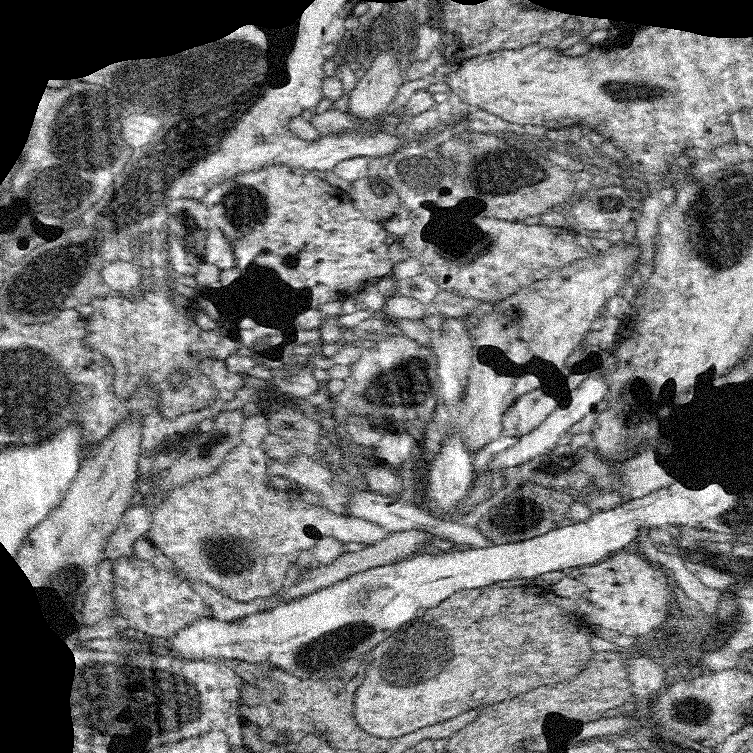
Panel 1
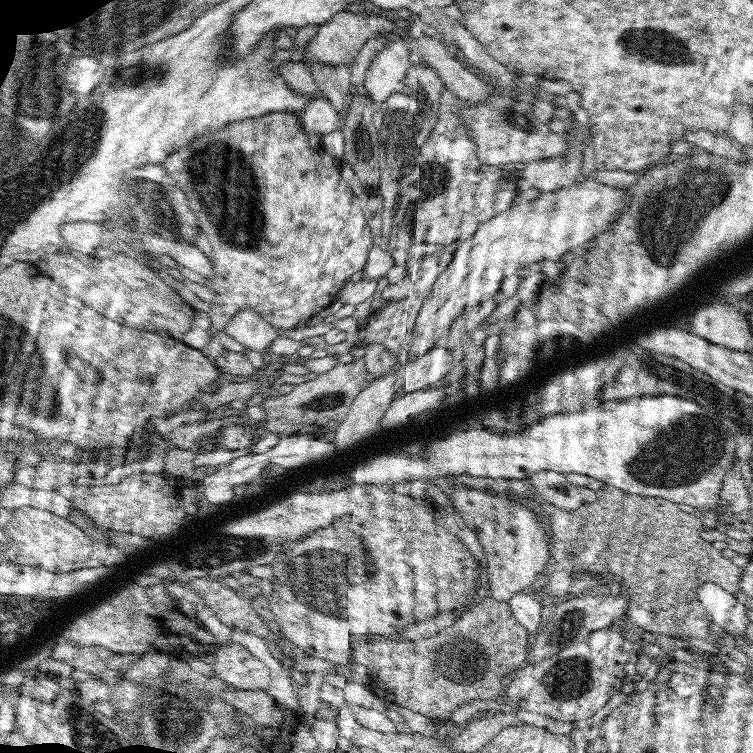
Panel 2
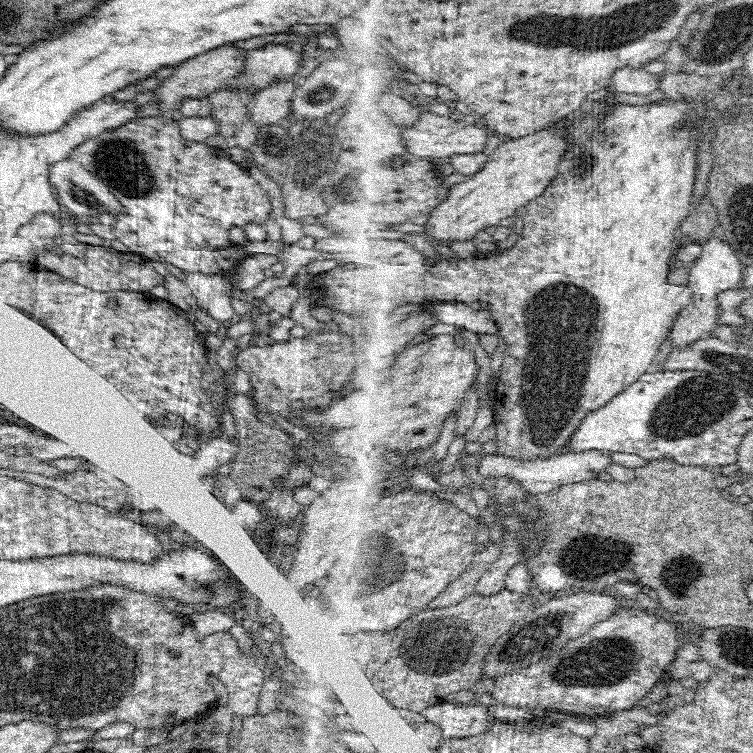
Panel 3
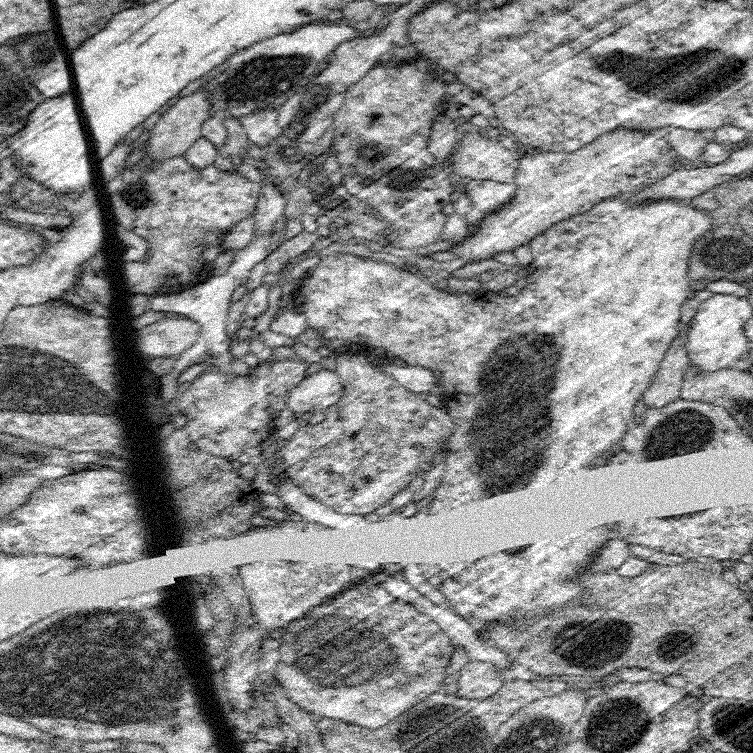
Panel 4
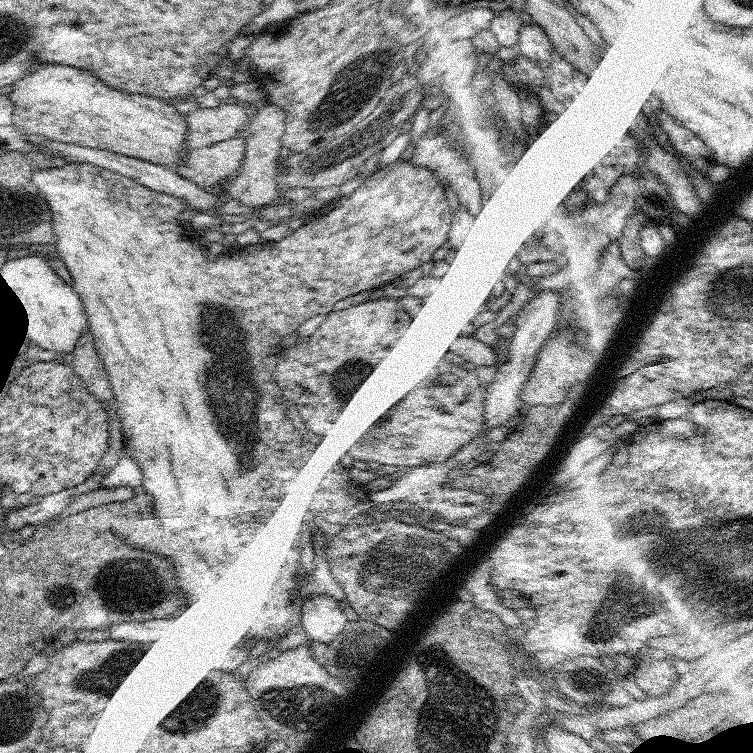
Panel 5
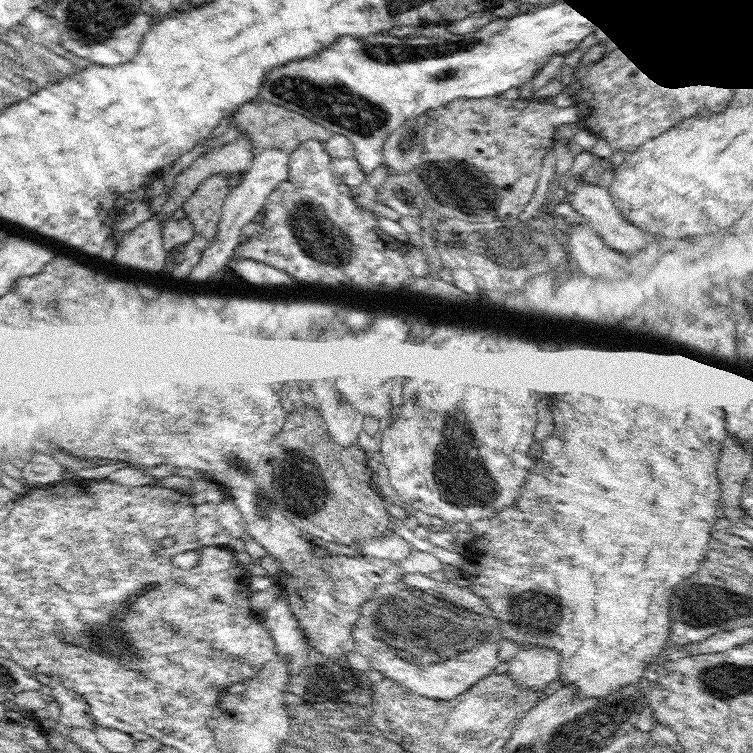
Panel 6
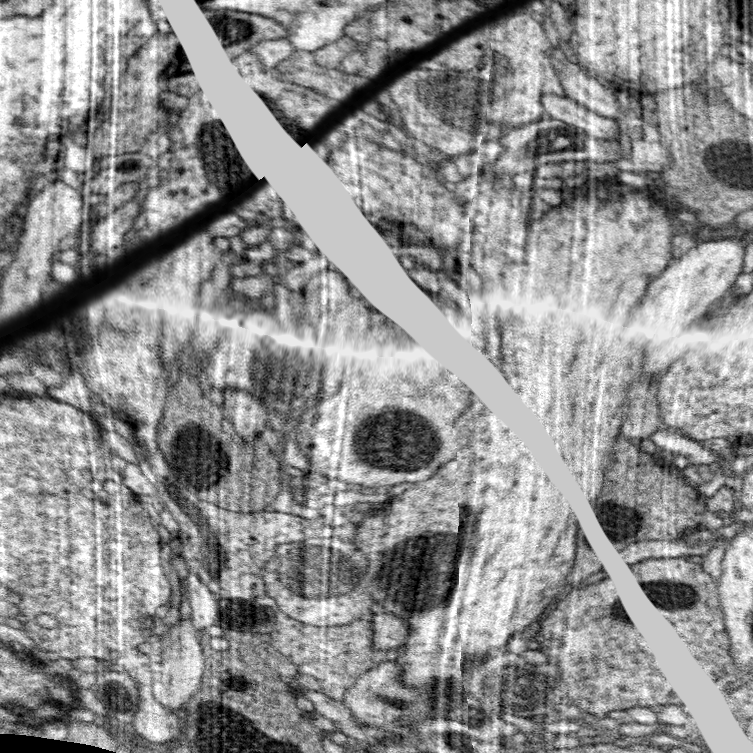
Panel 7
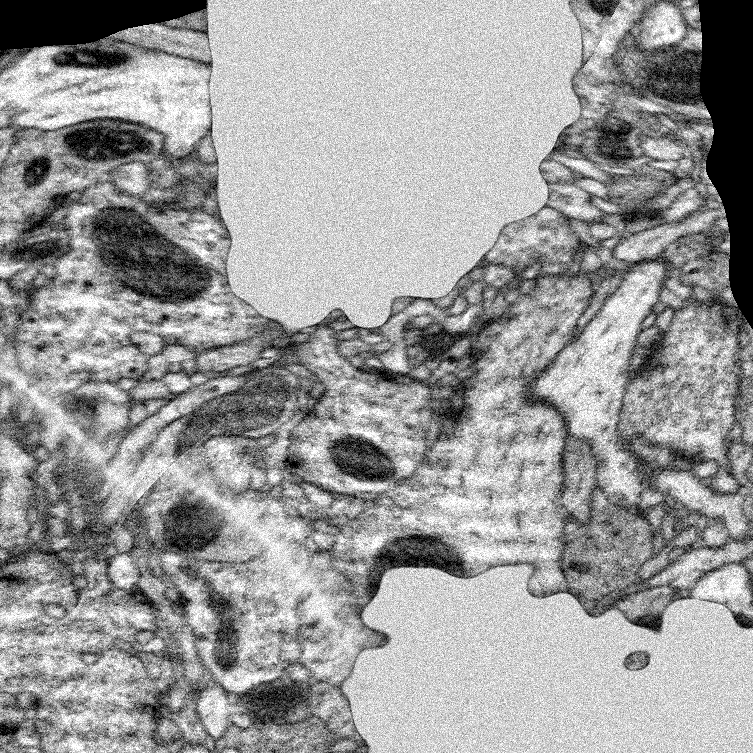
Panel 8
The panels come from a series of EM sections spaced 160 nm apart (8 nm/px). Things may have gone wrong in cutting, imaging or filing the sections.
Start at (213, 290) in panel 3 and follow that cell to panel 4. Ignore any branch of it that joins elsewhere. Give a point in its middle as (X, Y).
(167, 338)

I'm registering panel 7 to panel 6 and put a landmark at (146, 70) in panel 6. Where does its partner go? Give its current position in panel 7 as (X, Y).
(71, 17)

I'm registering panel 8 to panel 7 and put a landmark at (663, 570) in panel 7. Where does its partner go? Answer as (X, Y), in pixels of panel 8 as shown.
(642, 609)

